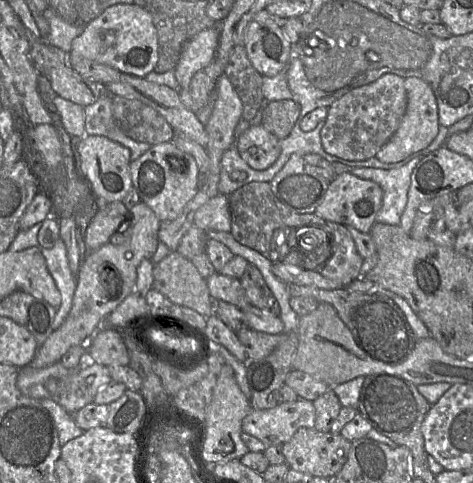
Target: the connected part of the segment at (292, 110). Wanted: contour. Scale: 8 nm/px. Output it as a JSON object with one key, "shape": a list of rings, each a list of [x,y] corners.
{"shape":[[[293,100],[269,101],[263,110],[262,125],[282,140],[291,133],[300,112],[300,104]]]}

